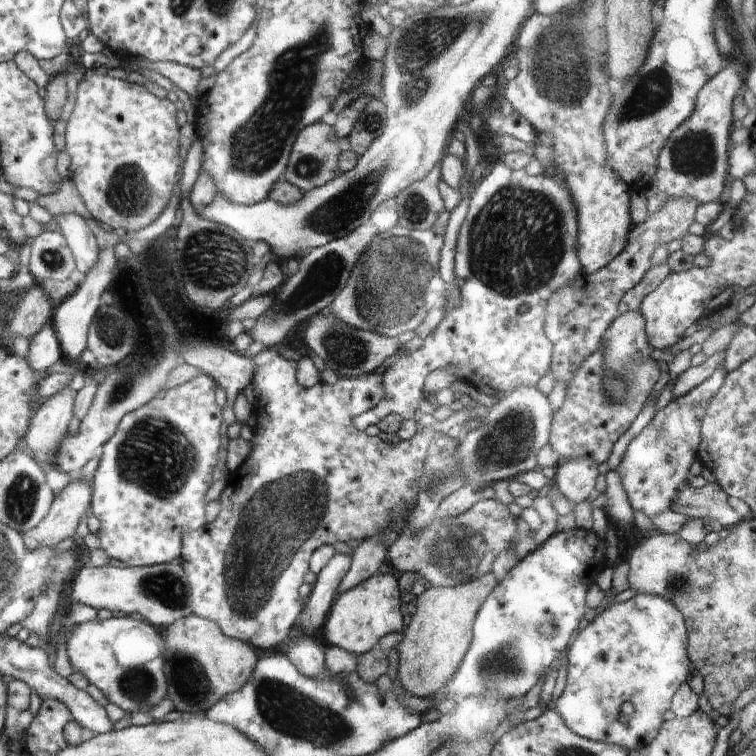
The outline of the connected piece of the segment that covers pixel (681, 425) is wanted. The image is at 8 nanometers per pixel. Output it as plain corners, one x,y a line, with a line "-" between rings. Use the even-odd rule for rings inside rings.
721,358
714,372
702,384
684,396
673,398
662,410
656,411
650,423
628,444
617,470
634,512
642,511
652,518
670,509
678,488
689,482
690,466
698,458
702,419
714,394
722,388
726,374
725,361

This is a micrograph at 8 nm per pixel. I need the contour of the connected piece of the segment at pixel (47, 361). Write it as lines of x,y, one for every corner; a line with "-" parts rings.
50,322
30,339
30,350
26,360
30,360
34,372
47,374
50,364
54,364
60,356
61,342
57,336
57,330

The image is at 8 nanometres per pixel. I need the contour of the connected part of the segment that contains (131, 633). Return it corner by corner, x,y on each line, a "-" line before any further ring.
114,614
106,620
92,619
82,622
71,630
71,636
66,641
66,648
70,663
74,671
81,673
89,684
96,686
108,698
122,708
124,712
146,712
150,706
158,704
167,697
167,680
164,674
164,640
161,631
150,626
146,621
138,621
129,615

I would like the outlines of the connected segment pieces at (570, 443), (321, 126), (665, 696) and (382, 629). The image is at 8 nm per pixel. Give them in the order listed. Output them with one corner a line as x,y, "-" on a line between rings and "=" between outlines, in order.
607,332
602,338
600,348
590,358
586,358
582,362
582,368
578,368
578,372
574,374
574,380
568,384
564,403
554,414
549,443
552,450
559,456
560,461
572,460
572,458
580,458
580,456
588,456
598,465
607,461
612,454
614,442
630,428
630,424
646,405
646,400
648,400
654,384
660,378
661,370
655,359
648,358
646,362
644,360
638,362
626,374
630,380
627,386
630,396
628,402
612,404
602,388
602,376
606,372
606,368
604,368
606,338
=
322,121
305,126
294,141
284,171
284,180
303,192
324,186
327,182
334,180
341,173
338,166
338,156
342,152
340,139
341,137
336,134
334,127
=
636,594
633,598
629,598
625,602
619,604
612,604
608,608
600,612
596,618
593,618
589,622
585,622
580,631
574,635
571,641
572,646
567,648
567,680
564,691
558,700
551,703
551,707
562,717
562,720
566,723
566,726
588,740
596,742
603,742
606,744
618,745
619,747
626,748
626,750
638,750
638,748
644,748
647,744
650,744
662,724
664,724
664,714
666,710
671,708
671,700
674,694
678,692
678,688
682,684
688,682
690,673
693,673
690,659
687,653
687,632
686,623
681,612
674,604
670,603
660,596
652,596
651,594
=
376,573
374,576
368,578
357,584
354,588
350,588
342,594
337,594
332,608
328,613
328,620
325,624
325,637
330,645
339,646
355,656
366,654
372,648
380,644
380,639
391,634
392,632
400,632
406,627
407,616
404,614
404,606
401,601
399,580
388,573

